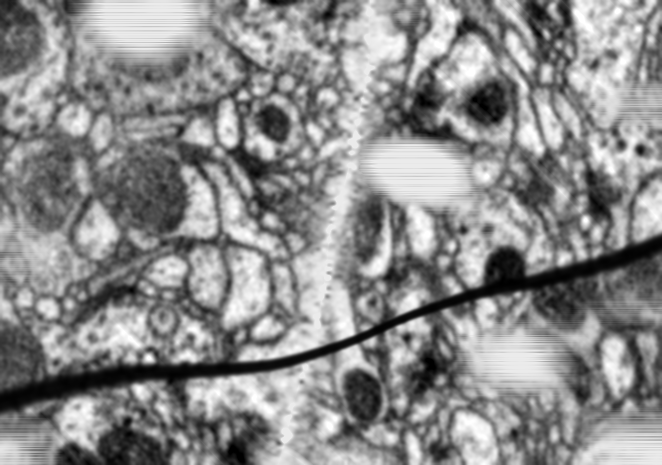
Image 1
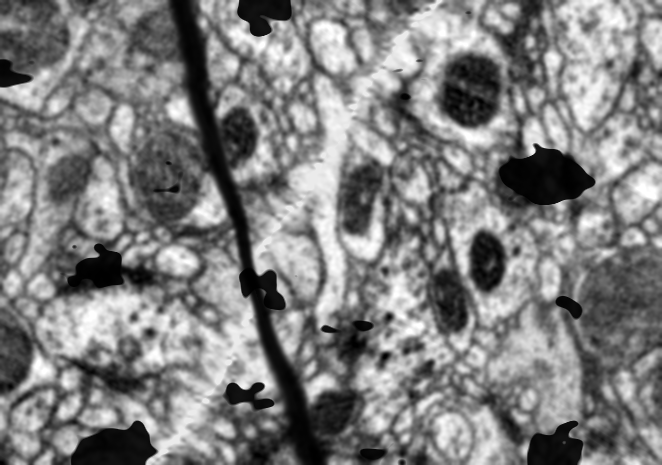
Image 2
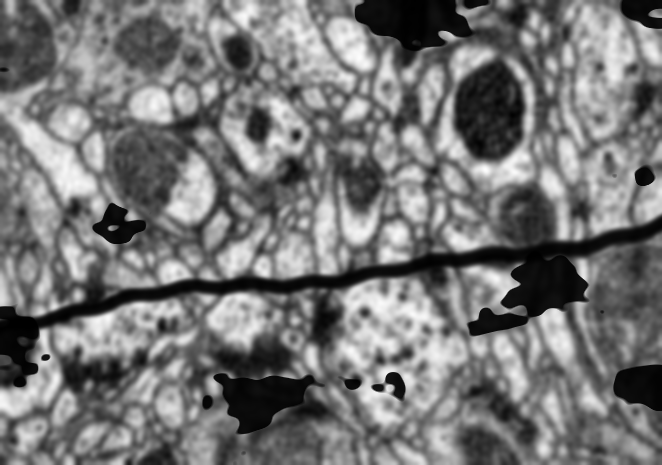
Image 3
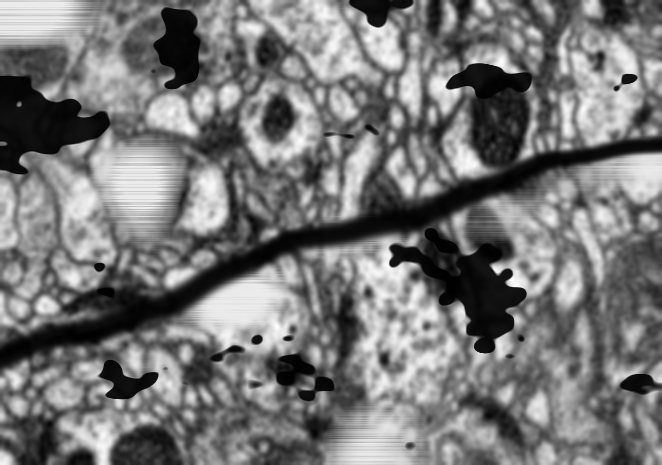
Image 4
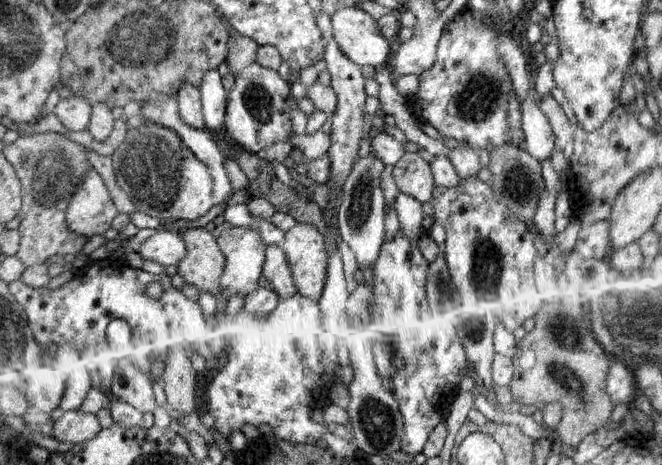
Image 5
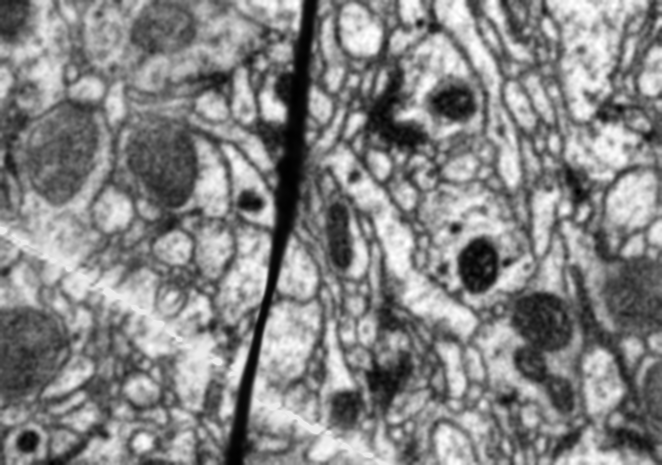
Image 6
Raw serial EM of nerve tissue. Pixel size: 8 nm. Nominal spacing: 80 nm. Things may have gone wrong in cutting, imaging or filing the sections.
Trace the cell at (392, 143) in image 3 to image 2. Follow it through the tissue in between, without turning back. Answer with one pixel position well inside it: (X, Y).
(381, 148)

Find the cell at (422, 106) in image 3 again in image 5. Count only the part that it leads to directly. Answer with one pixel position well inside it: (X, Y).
(413, 58)

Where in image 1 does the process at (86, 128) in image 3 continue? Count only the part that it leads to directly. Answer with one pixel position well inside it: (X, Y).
(73, 122)

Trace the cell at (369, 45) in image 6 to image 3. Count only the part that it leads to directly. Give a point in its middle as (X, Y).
(350, 38)

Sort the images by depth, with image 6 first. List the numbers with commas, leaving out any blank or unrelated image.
6, 1, 5, 2, 4, 3

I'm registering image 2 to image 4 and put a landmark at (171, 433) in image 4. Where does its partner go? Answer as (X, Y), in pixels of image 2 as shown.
(198, 461)

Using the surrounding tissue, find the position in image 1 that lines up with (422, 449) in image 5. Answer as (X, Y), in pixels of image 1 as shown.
(407, 420)

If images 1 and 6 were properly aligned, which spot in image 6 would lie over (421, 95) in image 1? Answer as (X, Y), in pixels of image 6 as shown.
(390, 92)

